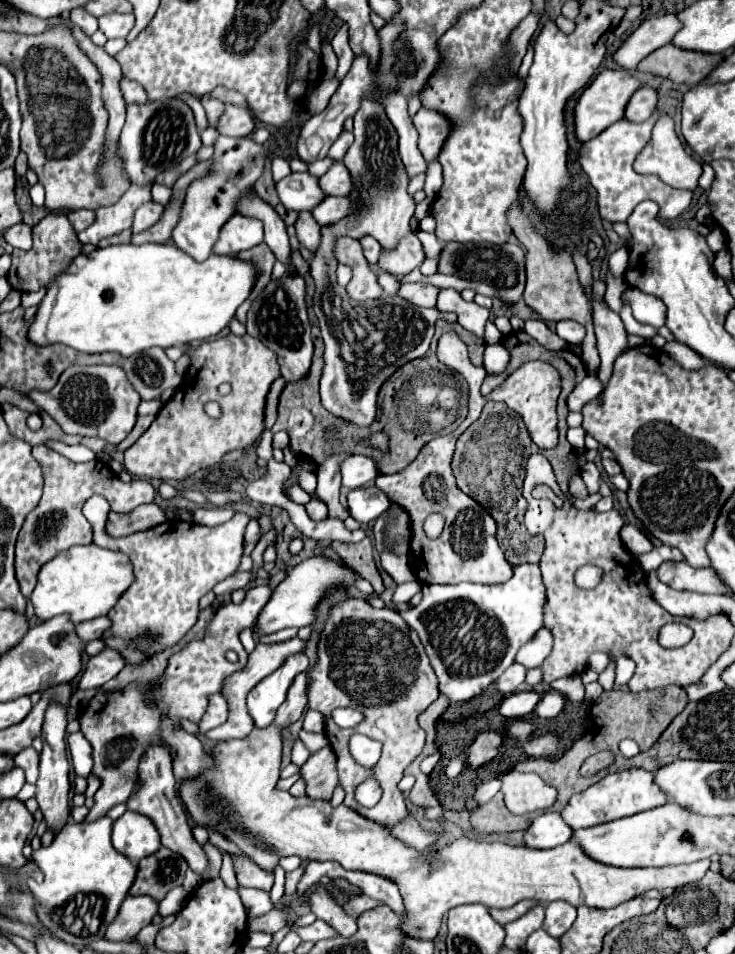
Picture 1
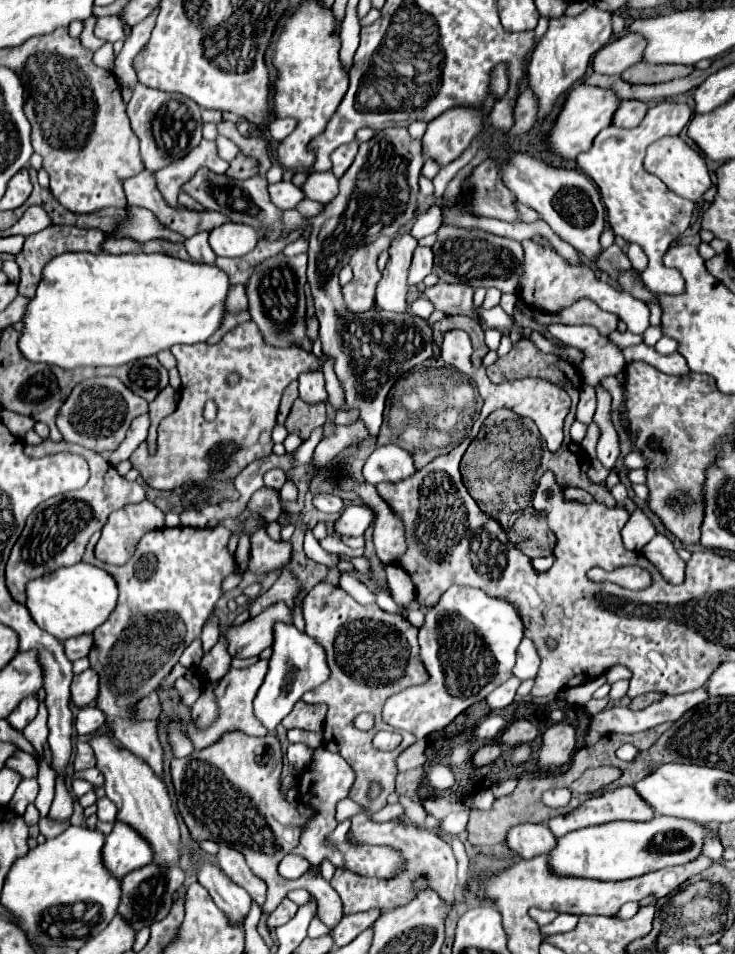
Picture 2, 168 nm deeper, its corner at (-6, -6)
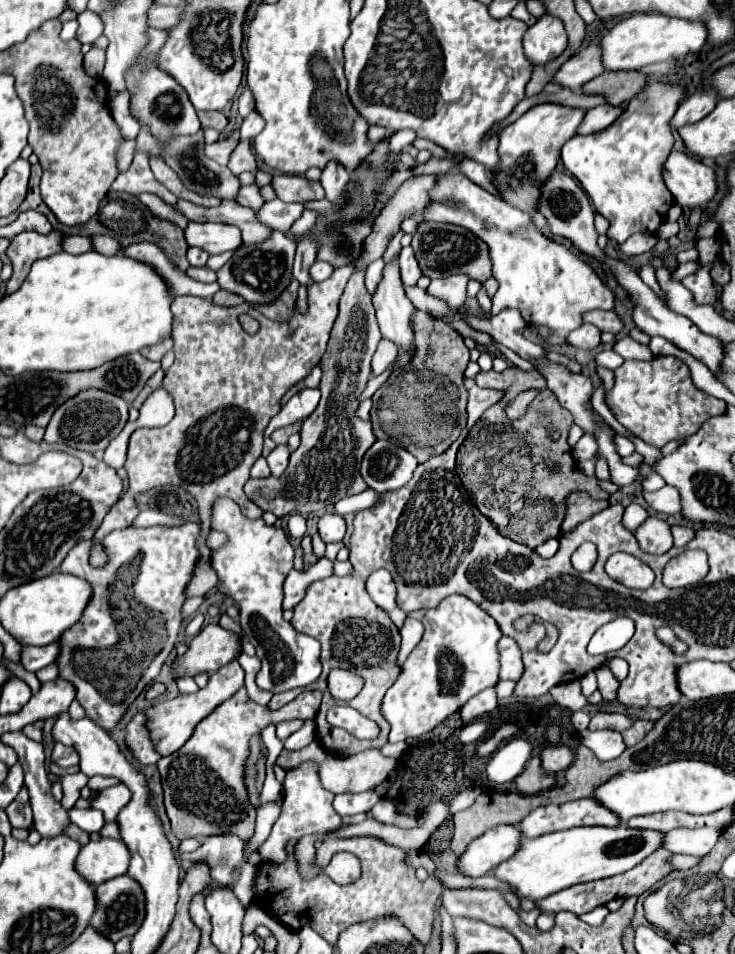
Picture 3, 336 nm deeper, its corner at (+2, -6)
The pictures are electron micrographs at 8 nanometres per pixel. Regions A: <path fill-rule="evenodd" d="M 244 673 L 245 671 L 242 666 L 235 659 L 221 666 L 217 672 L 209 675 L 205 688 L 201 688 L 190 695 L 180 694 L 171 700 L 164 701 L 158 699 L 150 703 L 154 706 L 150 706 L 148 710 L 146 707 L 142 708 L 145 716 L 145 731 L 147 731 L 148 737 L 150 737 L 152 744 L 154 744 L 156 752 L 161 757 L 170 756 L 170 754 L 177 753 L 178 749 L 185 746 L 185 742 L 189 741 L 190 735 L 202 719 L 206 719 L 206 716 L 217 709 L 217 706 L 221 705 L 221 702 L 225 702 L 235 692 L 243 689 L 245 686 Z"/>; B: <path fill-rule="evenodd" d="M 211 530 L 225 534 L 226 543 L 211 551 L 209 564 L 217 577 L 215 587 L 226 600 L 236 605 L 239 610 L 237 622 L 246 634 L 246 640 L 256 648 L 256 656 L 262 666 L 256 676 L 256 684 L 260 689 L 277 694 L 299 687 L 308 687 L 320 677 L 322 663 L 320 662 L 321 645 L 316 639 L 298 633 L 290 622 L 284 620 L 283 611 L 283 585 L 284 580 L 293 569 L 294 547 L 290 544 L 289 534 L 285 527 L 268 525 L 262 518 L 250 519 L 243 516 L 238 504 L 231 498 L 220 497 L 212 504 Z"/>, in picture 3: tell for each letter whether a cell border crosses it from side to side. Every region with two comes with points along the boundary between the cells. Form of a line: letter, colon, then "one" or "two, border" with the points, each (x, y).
A: one
B: one

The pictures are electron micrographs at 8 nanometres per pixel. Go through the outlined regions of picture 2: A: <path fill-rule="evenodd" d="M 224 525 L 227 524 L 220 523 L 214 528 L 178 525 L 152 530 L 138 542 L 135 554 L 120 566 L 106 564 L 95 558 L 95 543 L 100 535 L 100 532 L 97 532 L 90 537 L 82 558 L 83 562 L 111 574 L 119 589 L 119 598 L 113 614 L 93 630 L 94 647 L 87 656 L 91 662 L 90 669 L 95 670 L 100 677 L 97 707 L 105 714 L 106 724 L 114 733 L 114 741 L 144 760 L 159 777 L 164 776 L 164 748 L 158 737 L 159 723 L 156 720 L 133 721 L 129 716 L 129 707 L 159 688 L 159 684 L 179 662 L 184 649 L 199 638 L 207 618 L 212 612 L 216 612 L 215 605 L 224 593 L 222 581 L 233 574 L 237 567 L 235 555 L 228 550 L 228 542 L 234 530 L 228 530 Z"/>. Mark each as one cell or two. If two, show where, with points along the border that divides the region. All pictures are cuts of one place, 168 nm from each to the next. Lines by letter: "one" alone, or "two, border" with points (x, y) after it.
A: one

